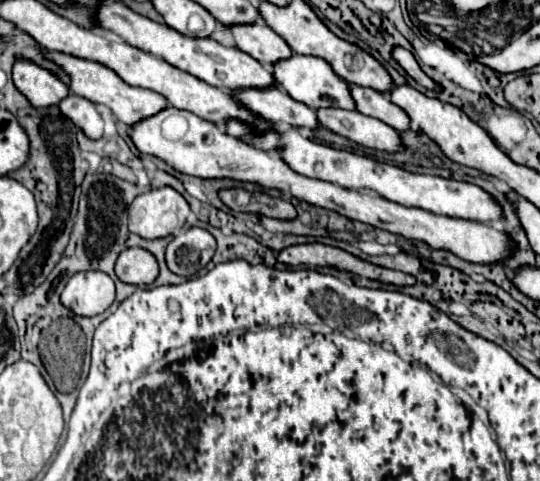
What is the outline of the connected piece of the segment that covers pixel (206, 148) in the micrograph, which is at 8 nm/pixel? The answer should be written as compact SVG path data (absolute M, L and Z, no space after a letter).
M166 107L160 113L146 117L144 121L138 121L130 131L130 139L140 153L162 159L178 173L200 177L200 179L236 179L236 181L256 183L266 189L280 189L300 201L306 201L306 203L312 203L324 209L332 209L348 219L362 221L378 229L386 229L406 239L424 241L434 249L452 251L454 255L466 261L472 261L472 263L496 263L508 257L514 247L514 243L504 231L494 229L490 225L434 215L424 209L396 205L380 197L374 191L354 191L354 189L340 187L336 183L304 177L292 171L278 155L250 147L244 141L236 141L236 137L228 137L228 133L224 133L220 127L196 117L194 113L188 113L176 107Z

